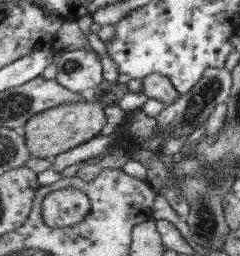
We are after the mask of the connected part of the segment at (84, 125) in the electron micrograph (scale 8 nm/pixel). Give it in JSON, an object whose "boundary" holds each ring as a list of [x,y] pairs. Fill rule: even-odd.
{"boundary":[[[88,99],[87,102],[63,104],[63,106],[33,116],[23,128],[23,133],[26,136],[27,148],[32,157],[53,161],[60,154],[99,136],[101,130],[105,128],[105,124],[107,124],[107,114],[103,112],[101,104],[94,99]]]}

